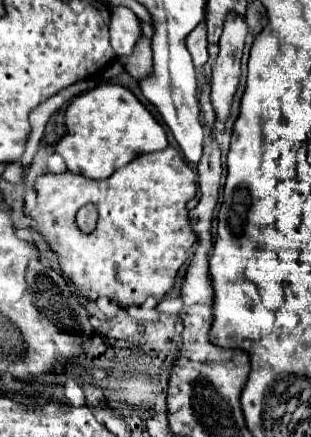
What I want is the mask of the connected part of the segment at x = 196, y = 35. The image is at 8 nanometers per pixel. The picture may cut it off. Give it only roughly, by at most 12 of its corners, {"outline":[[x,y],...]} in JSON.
{"outline":[[206,23],[188,35],[186,45],[196,69],[208,61]]}

